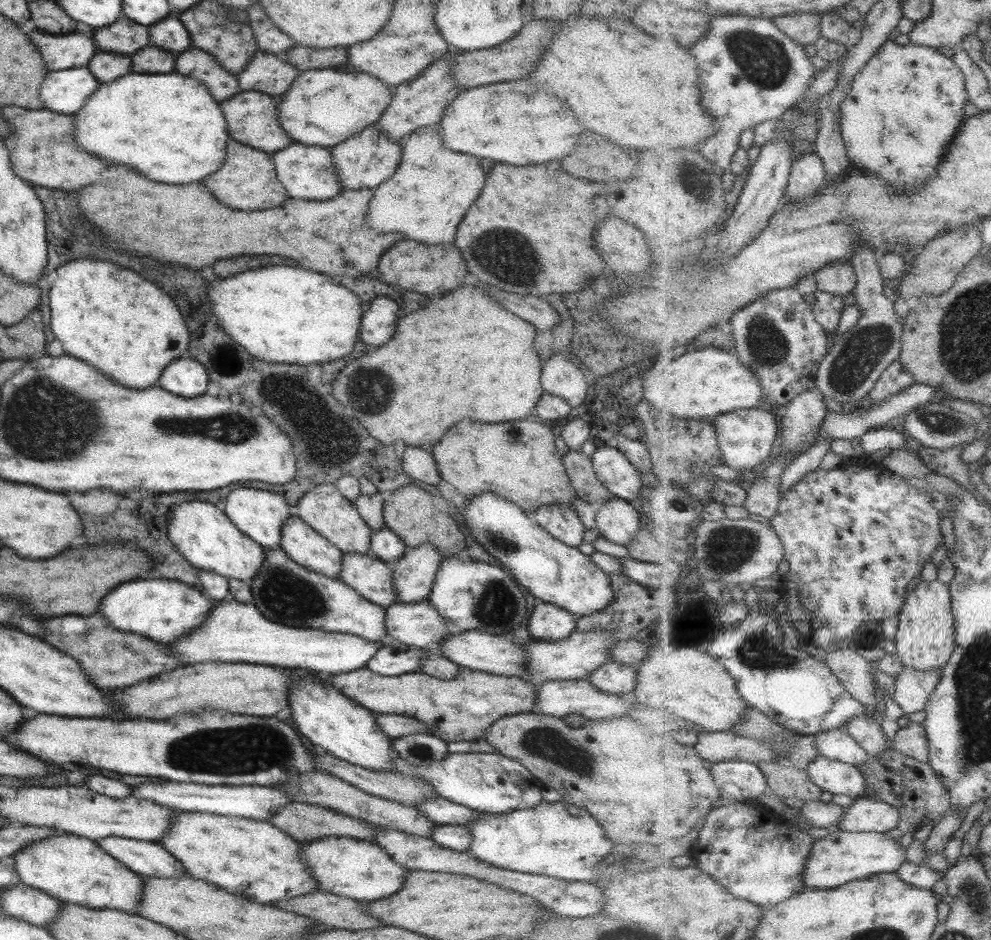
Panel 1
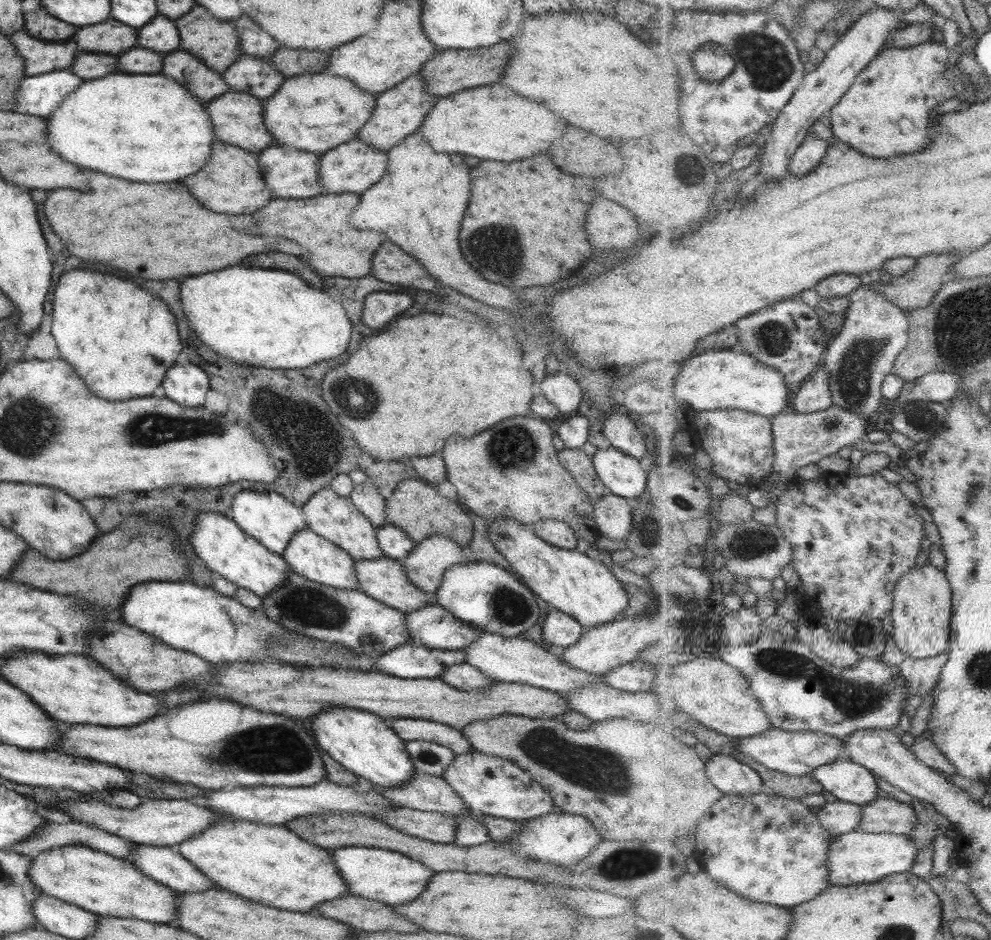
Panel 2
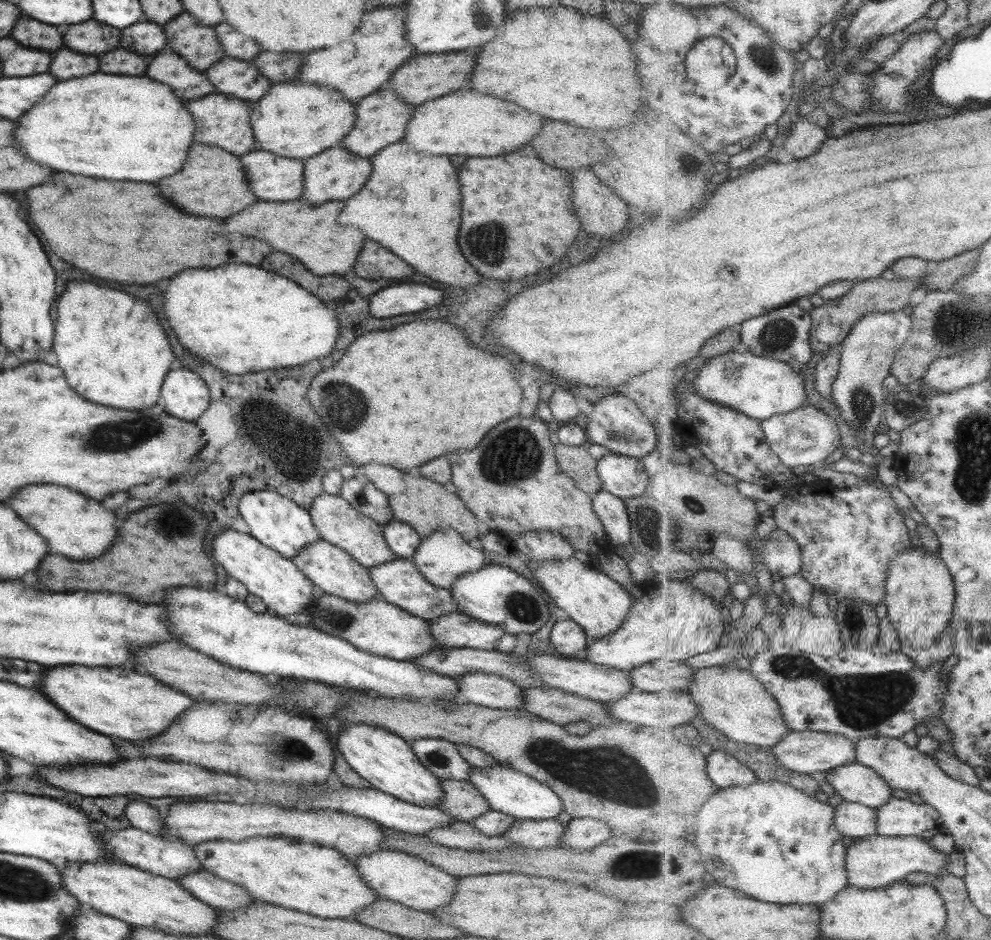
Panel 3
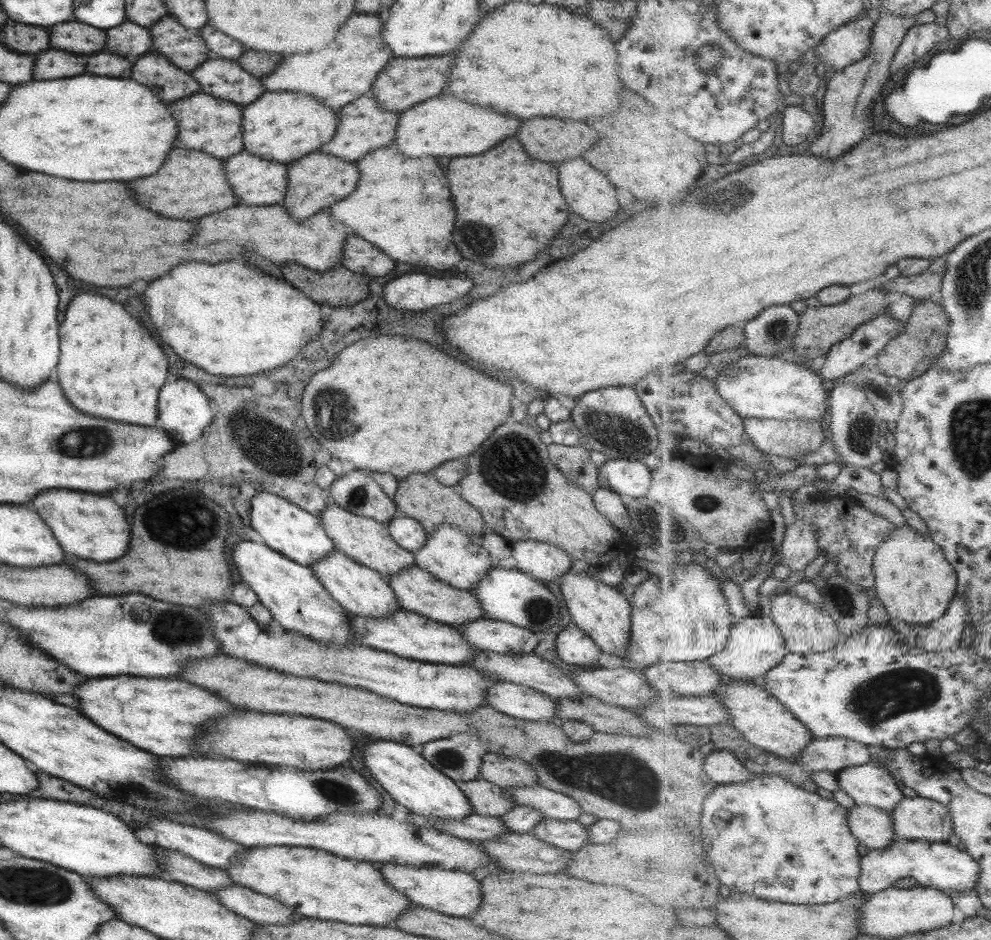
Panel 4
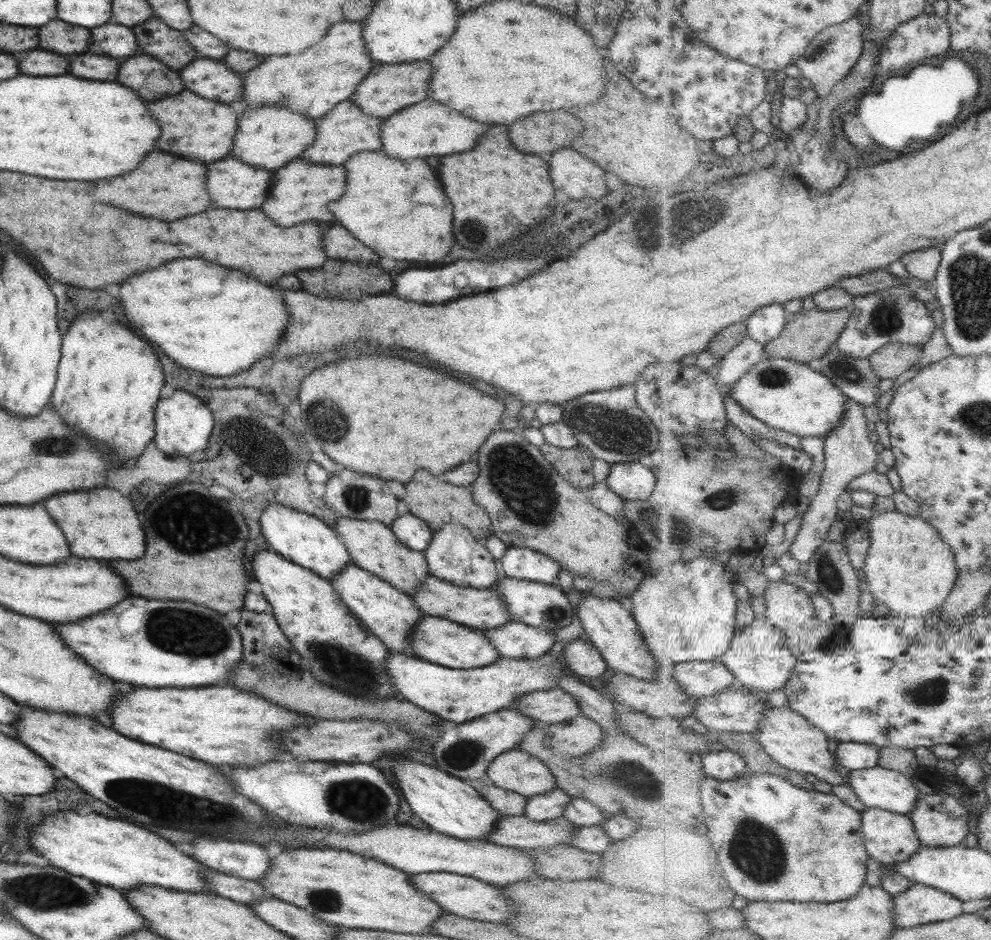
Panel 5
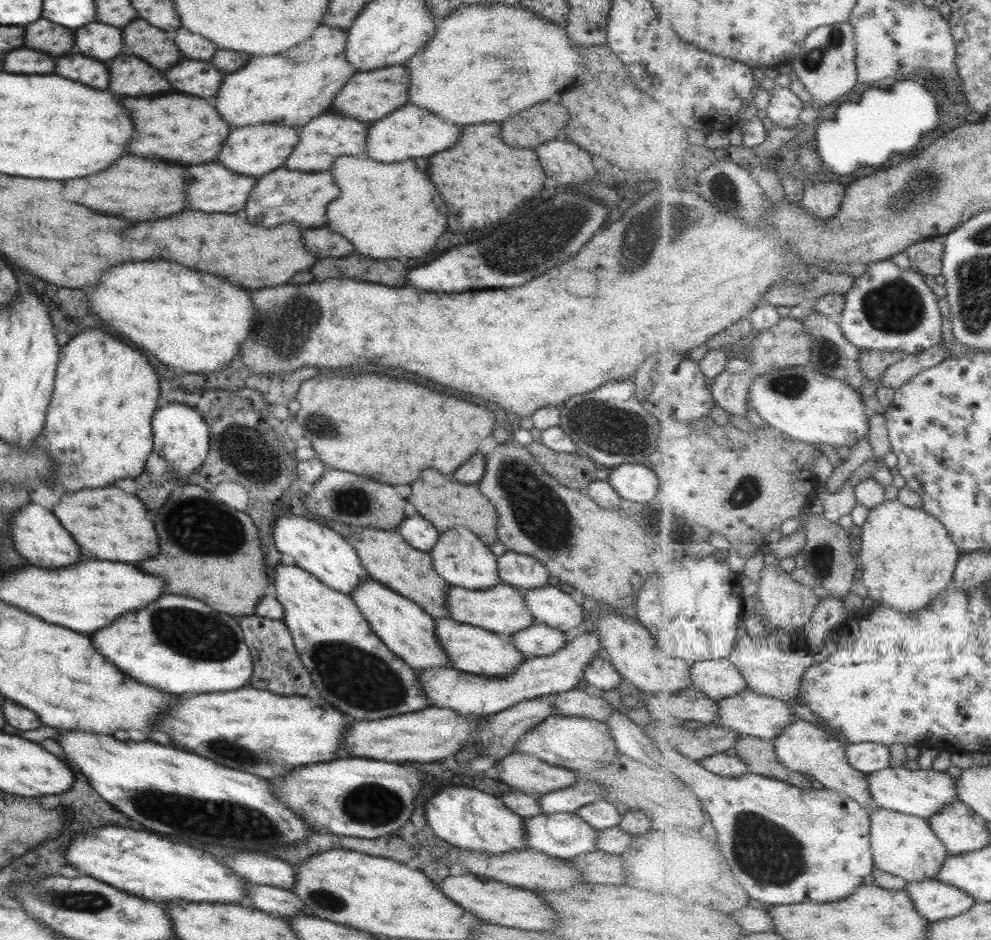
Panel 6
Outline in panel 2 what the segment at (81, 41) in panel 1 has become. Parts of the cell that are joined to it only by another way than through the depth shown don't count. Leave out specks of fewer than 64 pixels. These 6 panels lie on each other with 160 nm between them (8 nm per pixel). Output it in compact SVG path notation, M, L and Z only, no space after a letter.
M25 32L11 36L13 46L25 60L25 74L45 74L46 72L69 69L79 53L73 42L55 42L31 38Z

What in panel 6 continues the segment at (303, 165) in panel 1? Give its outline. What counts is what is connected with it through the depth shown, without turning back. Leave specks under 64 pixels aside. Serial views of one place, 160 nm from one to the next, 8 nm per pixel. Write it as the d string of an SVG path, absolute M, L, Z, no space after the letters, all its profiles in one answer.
M211 161L203 166L191 166L187 168L189 184L187 184L187 196L189 196L189 208L191 210L205 210L205 212L219 212L219 214L233 214L237 210L243 210L247 196L255 184L255 178L237 174L232 170L225 170L219 161Z

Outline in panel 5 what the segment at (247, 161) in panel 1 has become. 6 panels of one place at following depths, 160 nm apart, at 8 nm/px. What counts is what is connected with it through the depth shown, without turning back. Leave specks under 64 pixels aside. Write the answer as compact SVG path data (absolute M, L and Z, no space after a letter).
M151 152L131 174L123 174L111 180L99 180L93 198L97 202L129 210L133 214L173 222L214 206L205 190L205 170L206 164L197 164L163 152Z

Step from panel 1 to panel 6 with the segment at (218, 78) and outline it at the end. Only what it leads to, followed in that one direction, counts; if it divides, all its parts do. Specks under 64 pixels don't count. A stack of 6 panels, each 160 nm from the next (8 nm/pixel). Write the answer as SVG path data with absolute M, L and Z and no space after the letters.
M122 52L107 63L108 74L111 74L109 78L109 90L113 92L119 92L123 96L147 96L147 94L161 94L161 92L167 92L171 85L166 81L164 73L152 66L149 66L145 61L142 61L139 57Z

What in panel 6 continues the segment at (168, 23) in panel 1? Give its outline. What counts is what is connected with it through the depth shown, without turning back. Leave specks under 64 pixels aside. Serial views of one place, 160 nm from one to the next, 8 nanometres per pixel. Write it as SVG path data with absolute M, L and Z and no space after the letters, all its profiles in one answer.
M95 21L81 25L73 32L73 52L79 52L104 63L110 62L124 52L122 32L114 26Z

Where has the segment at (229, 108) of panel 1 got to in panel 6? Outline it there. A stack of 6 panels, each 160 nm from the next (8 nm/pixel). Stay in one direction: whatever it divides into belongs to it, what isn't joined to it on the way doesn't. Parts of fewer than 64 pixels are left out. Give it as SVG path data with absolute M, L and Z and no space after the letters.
M159 96L159 98L125 98L123 106L135 124L135 138L127 152L143 158L159 158L175 164L203 164L217 159L230 133L230 126L215 114L215 108L196 96Z

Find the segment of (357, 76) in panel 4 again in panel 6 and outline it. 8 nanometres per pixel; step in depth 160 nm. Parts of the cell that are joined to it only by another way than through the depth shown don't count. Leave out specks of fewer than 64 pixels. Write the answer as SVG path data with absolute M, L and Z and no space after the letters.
M319 26L313 32L309 44L303 46L303 52L301 46L289 50L289 66L293 72L285 76L283 72L287 68L287 52L273 56L273 78L271 58L251 58L243 70L227 74L227 80L223 77L215 102L215 110L221 114L219 118L227 122L230 130L265 122L299 128L305 122L331 110L331 102L339 88L356 73L343 56L345 36L346 34L337 28Z

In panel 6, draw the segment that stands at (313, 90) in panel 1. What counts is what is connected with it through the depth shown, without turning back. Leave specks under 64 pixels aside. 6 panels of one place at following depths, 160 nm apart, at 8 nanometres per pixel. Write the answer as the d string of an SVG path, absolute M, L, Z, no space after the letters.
M269 122L233 129L227 135L215 161L237 174L260 177L284 164L299 140L298 133L298 128Z

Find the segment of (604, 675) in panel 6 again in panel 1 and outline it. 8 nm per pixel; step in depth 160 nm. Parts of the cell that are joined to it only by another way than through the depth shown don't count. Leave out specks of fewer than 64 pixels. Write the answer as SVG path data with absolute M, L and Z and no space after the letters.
M537 604L526 620L531 639L541 642L559 642L575 628L574 617L551 604Z

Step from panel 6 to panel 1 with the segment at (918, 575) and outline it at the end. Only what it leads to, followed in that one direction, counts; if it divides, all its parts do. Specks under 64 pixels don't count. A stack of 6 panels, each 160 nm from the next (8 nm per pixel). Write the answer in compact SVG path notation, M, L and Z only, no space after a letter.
M938 579L933 582L920 582L907 595L899 619L894 643L896 654L903 666L917 670L942 670L958 649L950 586Z

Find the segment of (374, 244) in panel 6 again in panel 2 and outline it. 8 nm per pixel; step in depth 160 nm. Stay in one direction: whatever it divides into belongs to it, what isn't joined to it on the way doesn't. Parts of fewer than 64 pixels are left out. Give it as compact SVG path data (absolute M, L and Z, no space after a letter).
M421 133L408 134L403 142L385 152L389 162L381 182L360 194L361 202L351 214L353 228L369 228L383 232L387 240L413 256L437 284L478 300L495 309L518 310L522 300L512 288L487 282L461 258L457 246L457 230L467 208L471 178L469 168L457 154L437 154L427 146Z

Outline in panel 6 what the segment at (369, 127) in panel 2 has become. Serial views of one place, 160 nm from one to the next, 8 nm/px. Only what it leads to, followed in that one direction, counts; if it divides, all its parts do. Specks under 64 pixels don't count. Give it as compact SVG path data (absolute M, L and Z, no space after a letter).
M335 110L321 113L307 124L299 127L299 140L281 167L301 172L323 172L332 167L332 162L339 156L355 156L359 152L365 152L366 134L370 124L357 122L353 118L347 118Z

